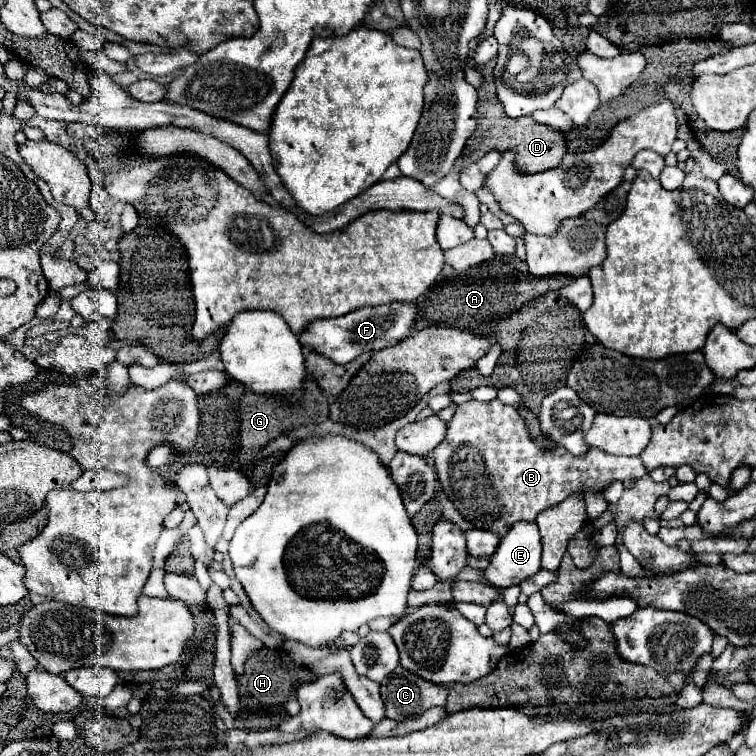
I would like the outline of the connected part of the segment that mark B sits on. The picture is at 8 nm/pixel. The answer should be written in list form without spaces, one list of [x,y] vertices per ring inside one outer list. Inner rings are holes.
[[[499,399],[459,405],[447,423],[445,439],[433,449],[433,463],[443,491],[463,517],[501,537],[513,523],[533,521],[539,511],[561,503],[583,487],[601,491],[615,479],[639,479],[647,473],[639,457],[617,457],[589,449],[583,459],[577,459],[565,449],[545,451],[531,441],[519,411]]]

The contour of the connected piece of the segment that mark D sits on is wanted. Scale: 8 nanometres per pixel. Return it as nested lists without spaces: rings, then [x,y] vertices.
[[[489,61],[487,65],[481,67],[481,75],[483,75],[483,85],[477,89],[479,91],[479,103],[477,103],[477,129],[473,131],[473,135],[467,139],[467,145],[457,161],[457,169],[467,167],[475,161],[479,161],[479,157],[487,155],[489,151],[499,151],[499,153],[507,153],[513,151],[517,155],[515,167],[521,173],[539,173],[539,171],[547,171],[553,169],[561,163],[563,155],[567,153],[567,145],[565,139],[559,131],[547,127],[547,125],[539,125],[535,123],[531,117],[519,117],[519,119],[511,119],[505,113],[493,113],[491,105],[487,105],[487,101],[495,99],[495,83],[493,83],[493,67],[495,61]]]

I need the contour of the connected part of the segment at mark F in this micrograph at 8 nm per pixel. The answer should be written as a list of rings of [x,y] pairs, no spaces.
[[[393,301],[387,305],[375,305],[375,307],[365,305],[347,315],[341,315],[341,317],[315,321],[309,329],[305,329],[305,333],[301,335],[299,341],[317,353],[323,353],[325,357],[329,357],[335,363],[349,363],[363,351],[379,351],[379,349],[397,345],[401,339],[409,337],[409,333],[413,331],[413,327],[419,319],[419,313],[421,311],[419,311],[417,303]]]

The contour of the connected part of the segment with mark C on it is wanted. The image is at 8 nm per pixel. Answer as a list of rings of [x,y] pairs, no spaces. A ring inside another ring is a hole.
[[[401,665],[381,685],[381,697],[385,703],[385,715],[391,719],[417,717],[431,707],[445,705],[449,689],[435,685]]]

